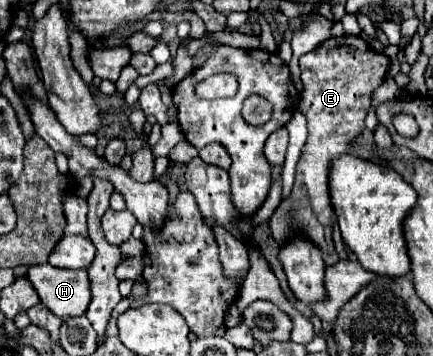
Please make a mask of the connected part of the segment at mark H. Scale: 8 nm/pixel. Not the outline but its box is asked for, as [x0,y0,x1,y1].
[26,265,90,317]

